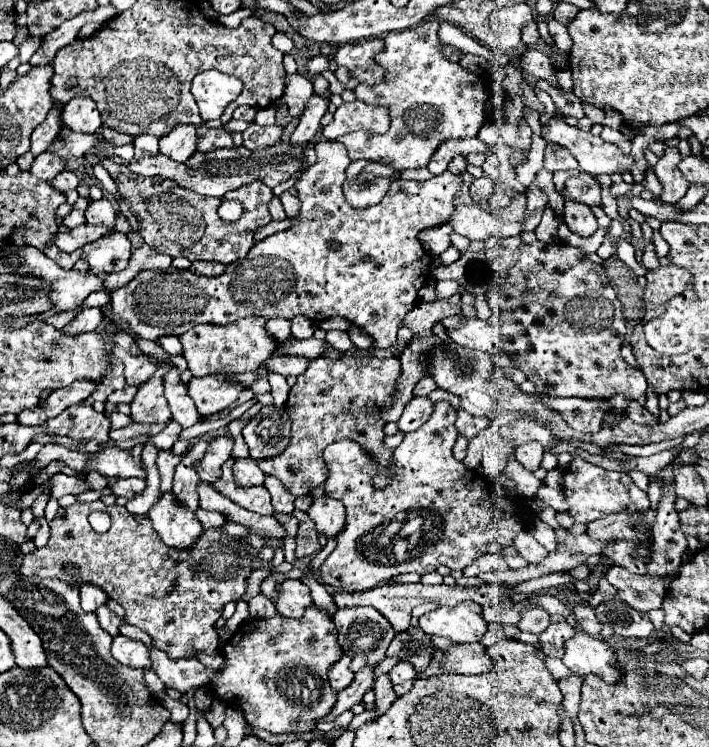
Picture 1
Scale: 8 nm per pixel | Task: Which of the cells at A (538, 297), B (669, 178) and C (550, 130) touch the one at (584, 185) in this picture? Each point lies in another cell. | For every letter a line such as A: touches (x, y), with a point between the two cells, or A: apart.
A: apart
B: apart
C: touches (588, 173)

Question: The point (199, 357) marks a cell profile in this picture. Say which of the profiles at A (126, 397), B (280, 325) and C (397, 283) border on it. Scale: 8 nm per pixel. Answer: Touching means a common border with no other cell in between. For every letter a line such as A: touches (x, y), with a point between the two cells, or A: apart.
A: apart
B: touches (269, 333)
C: touches (222, 324)

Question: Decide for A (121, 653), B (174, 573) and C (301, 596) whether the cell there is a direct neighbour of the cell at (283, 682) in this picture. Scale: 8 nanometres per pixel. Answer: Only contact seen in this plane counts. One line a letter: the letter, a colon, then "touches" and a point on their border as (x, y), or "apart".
A: touches (150, 659)
B: touches (169, 657)
C: touches (295, 618)

